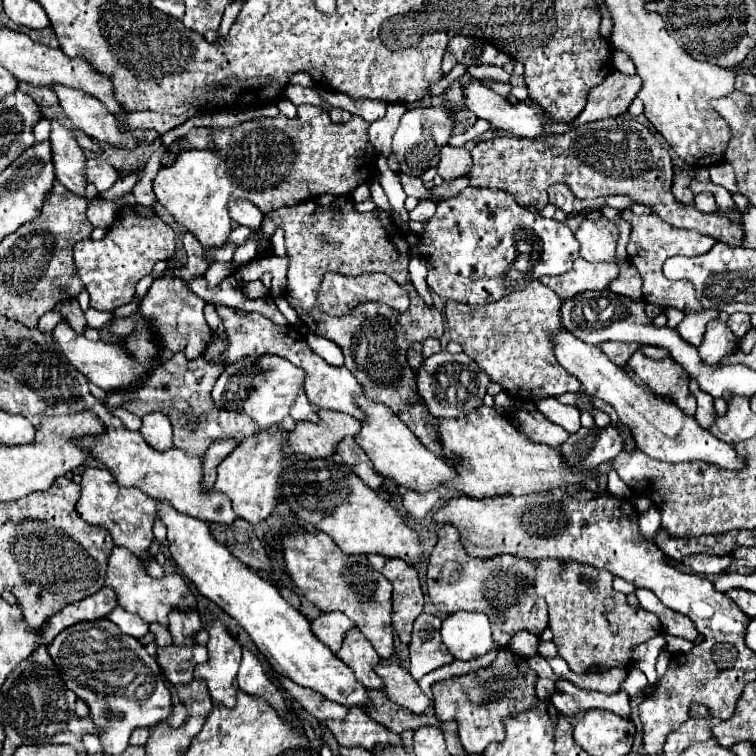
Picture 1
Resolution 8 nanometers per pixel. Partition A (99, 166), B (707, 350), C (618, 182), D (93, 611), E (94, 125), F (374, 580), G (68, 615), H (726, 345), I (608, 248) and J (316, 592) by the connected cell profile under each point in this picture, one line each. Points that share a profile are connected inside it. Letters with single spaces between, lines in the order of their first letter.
A
B H
C
D G
E
F J
I

